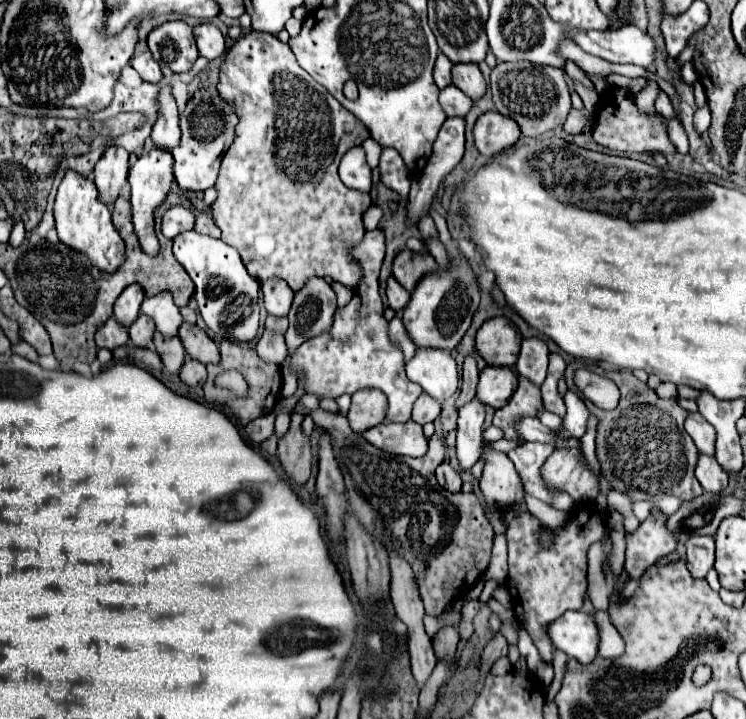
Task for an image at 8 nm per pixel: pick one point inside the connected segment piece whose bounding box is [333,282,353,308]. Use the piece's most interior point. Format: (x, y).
(344, 294)

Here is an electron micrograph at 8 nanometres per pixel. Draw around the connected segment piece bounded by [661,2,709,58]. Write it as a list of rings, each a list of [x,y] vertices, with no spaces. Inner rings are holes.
[[[693,2],[687,12],[677,16],[663,16],[661,30],[665,34],[665,44],[669,56],[677,58],[679,52],[687,46],[687,38],[701,30],[709,21],[709,10],[705,2]]]

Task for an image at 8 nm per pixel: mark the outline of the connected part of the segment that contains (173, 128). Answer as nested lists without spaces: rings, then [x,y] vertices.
[[[169,88],[161,90],[159,96],[159,118],[153,126],[151,132],[151,140],[157,148],[161,150],[173,150],[175,146],[179,146],[181,140],[181,130],[179,130],[179,112],[177,112],[177,104],[169,92]]]

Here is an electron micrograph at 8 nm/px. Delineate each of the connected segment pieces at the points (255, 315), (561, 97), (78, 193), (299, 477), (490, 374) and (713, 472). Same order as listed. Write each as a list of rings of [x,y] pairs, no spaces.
[[[189,230],[173,238],[173,254],[195,282],[193,298],[197,300],[207,328],[213,330],[215,336],[221,340],[251,342],[257,336],[259,328],[259,284],[249,276],[235,248],[231,248],[223,240],[215,240],[211,236]]]
[[[527,60],[499,62],[493,68],[493,102],[497,112],[521,126],[523,136],[541,136],[553,128],[561,128],[571,110],[571,96],[563,68],[541,66]]]
[[[67,170],[55,198],[55,224],[59,240],[75,252],[81,252],[89,258],[93,266],[101,272],[115,272],[125,260],[125,244],[111,222],[111,210],[97,200],[95,184],[81,174]]]
[[[291,426],[287,436],[279,440],[279,462],[285,474],[303,486],[311,474],[311,444],[301,426]]]
[[[487,366],[479,374],[477,400],[491,408],[503,408],[517,388],[517,374],[509,368]]]
[[[705,454],[699,456],[695,476],[701,482],[705,492],[715,492],[715,494],[719,494],[723,488],[727,488],[727,480],[729,480],[729,474],[723,472],[723,468],[717,464],[717,460],[711,456],[705,456]]]

